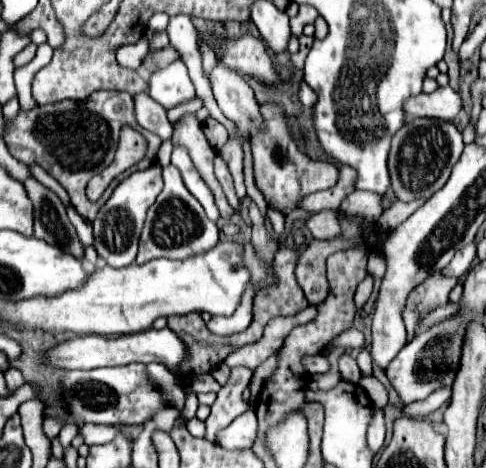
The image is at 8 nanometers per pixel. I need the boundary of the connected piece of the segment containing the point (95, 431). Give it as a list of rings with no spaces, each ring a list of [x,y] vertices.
[[[84,425],[80,429],[80,433],[84,438],[84,443],[88,446],[108,443],[108,441],[116,439],[116,435],[118,435],[115,426],[107,425]]]

